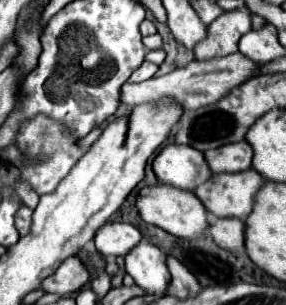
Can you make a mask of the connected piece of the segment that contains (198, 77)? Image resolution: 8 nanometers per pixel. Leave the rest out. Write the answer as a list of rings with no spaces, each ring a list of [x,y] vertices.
[[[235,52],[231,56],[223,56],[223,58],[217,58],[217,60],[193,60],[187,66],[177,68],[177,70],[173,70],[173,72],[161,76],[161,78],[153,76],[151,80],[145,80],[145,82],[139,82],[139,84],[131,84],[131,82],[123,84],[121,102],[129,104],[129,106],[139,106],[139,104],[155,102],[163,96],[171,96],[185,110],[195,110],[199,106],[219,102],[223,96],[227,96],[231,92],[231,88],[241,86],[243,82],[251,80],[257,74],[259,74],[259,64],[249,60],[241,52]]]

